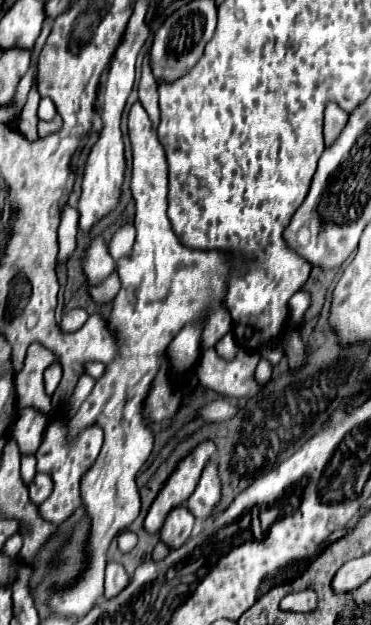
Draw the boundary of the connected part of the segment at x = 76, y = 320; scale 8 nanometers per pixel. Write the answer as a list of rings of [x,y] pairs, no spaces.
[[[75,308],[75,310],[69,310],[69,312],[63,316],[59,328],[61,328],[63,332],[75,332],[75,330],[79,330],[79,328],[85,324],[85,320],[87,320],[87,312],[81,310],[81,308]]]

